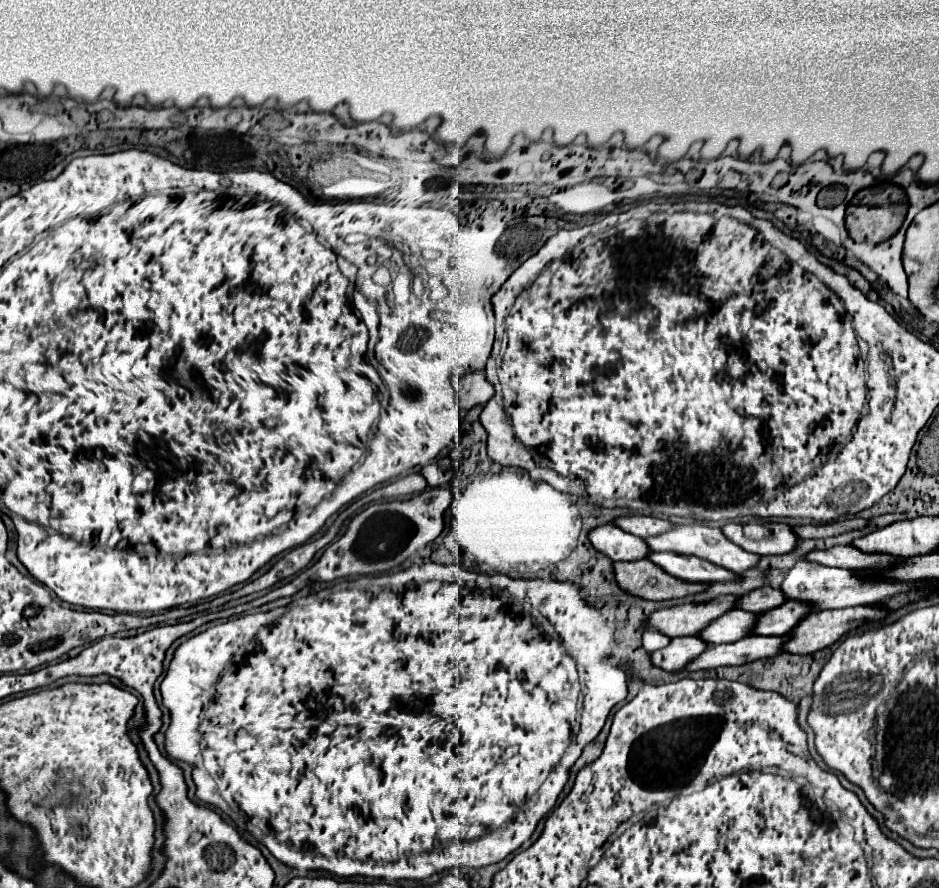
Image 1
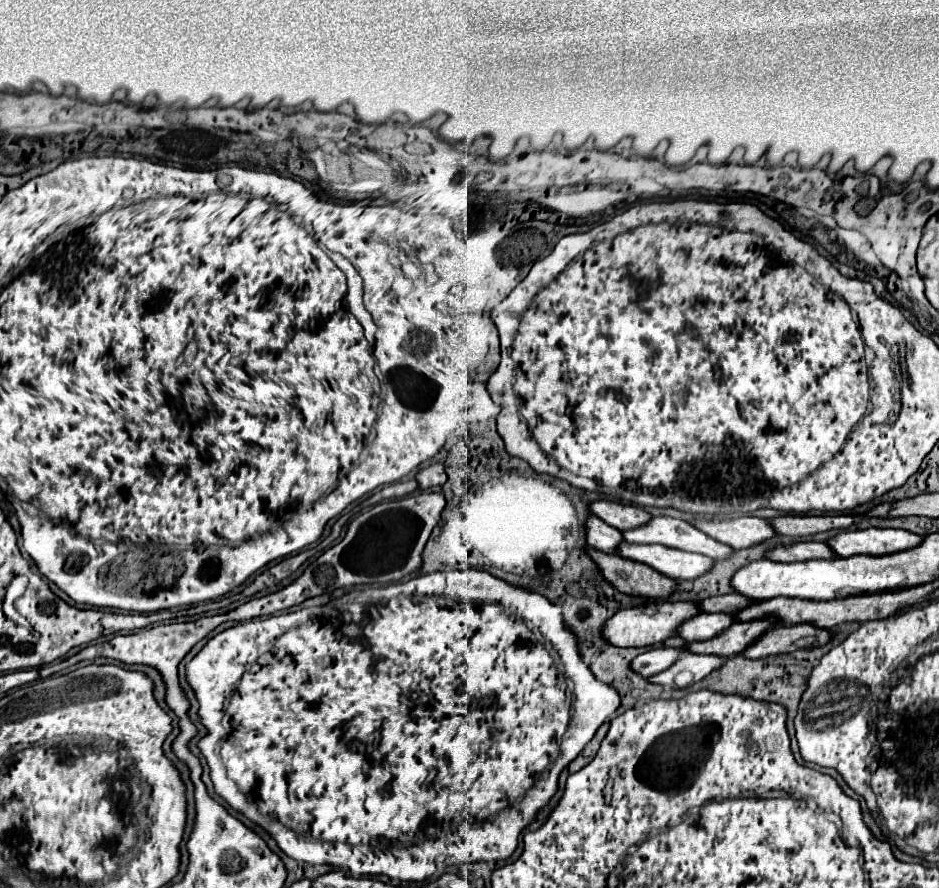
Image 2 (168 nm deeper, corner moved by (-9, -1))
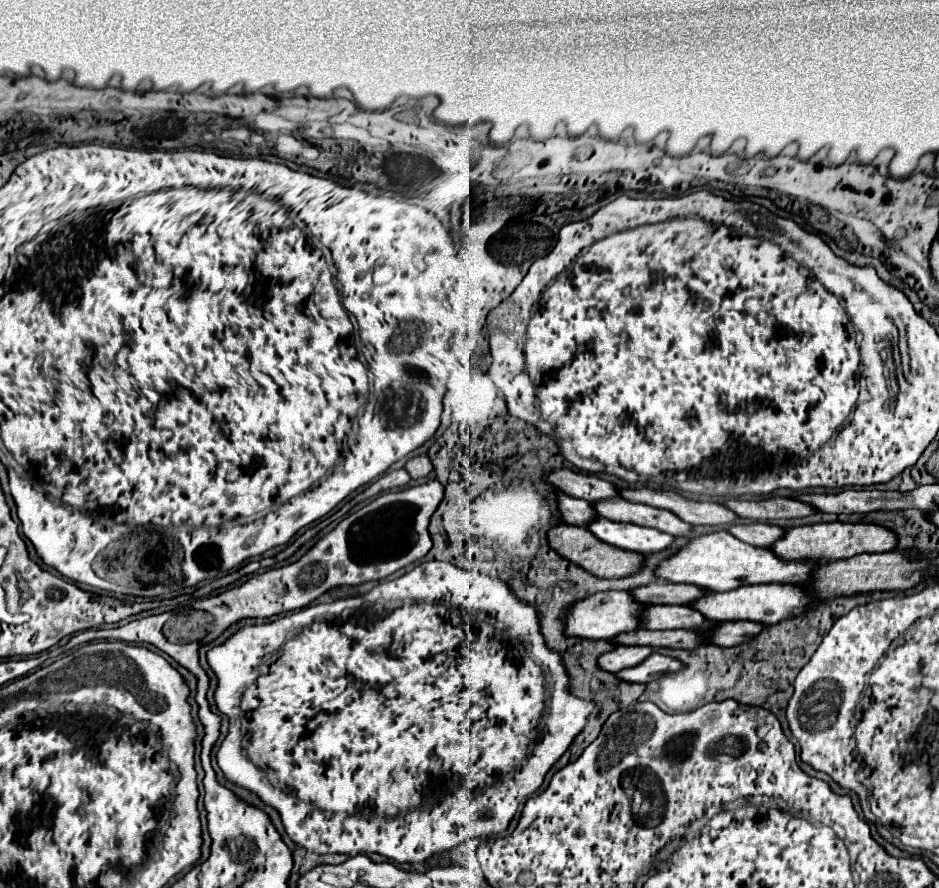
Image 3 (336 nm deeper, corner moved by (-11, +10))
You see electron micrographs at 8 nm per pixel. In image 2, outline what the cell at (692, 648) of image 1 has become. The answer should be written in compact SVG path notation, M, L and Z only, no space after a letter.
M661 647L661 649L651 649L651 651L645 651L645 653L637 655L637 657L629 663L629 667L631 667L635 673L639 673L639 675L643 675L643 677L647 679L647 677L651 677L651 675L655 675L655 673L665 671L667 667L671 667L671 663L673 663L683 651L685 651L683 647L681 647L681 649L665 649L665 647Z

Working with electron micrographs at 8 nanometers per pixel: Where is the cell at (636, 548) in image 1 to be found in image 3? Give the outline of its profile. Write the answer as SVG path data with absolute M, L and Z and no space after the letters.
M559 492L559 510L561 510L561 518L565 524L575 524L581 528L589 528L591 520L597 518L595 508L587 504L587 500L571 498L563 492Z

